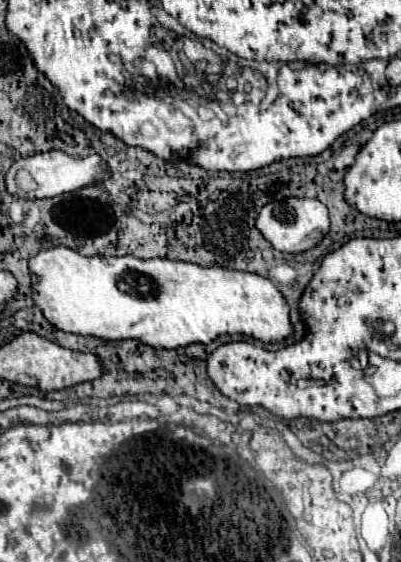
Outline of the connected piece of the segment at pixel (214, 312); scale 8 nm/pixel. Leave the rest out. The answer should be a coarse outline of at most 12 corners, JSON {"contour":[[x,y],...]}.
{"contour":[[30,259],[66,333],[154,349],[294,333],[258,273],[170,259]]}

